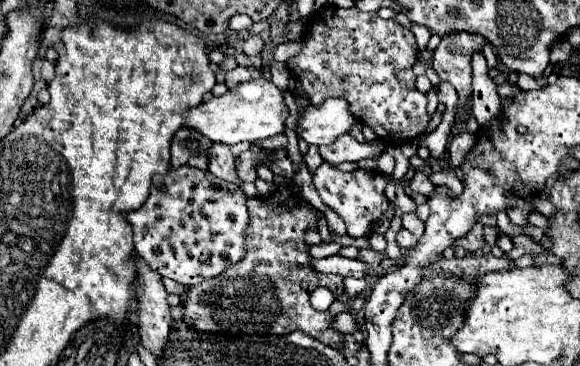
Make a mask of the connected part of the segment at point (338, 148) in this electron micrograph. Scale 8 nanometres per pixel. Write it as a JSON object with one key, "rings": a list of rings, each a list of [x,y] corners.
{"rings":[[[339,135],[339,139],[331,145],[319,147],[319,155],[327,163],[343,163],[343,161],[361,161],[369,157],[379,157],[385,151],[385,145],[377,139],[373,143],[359,143],[351,135]]]}

